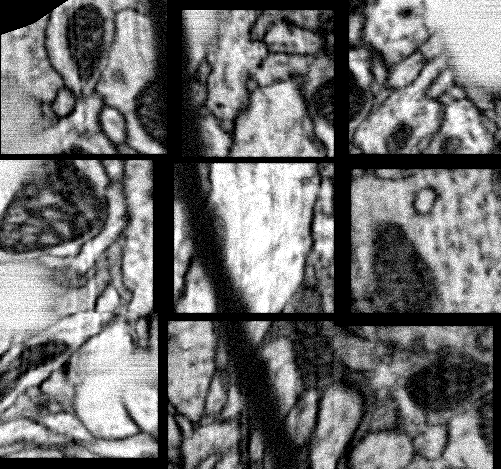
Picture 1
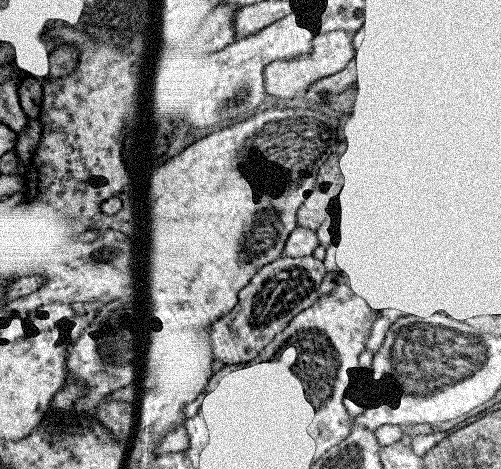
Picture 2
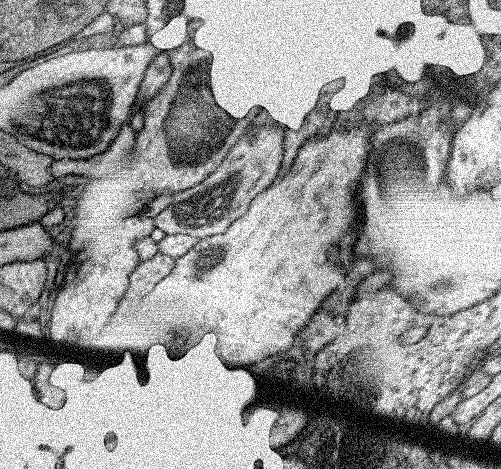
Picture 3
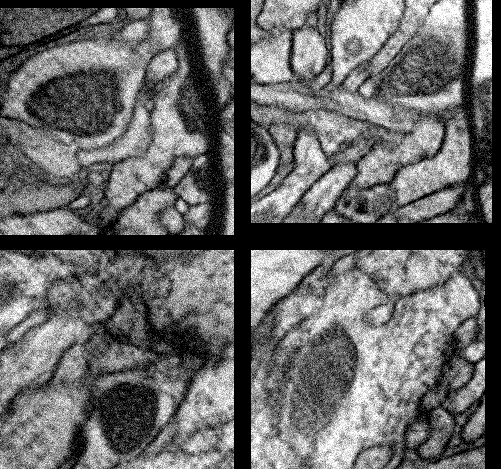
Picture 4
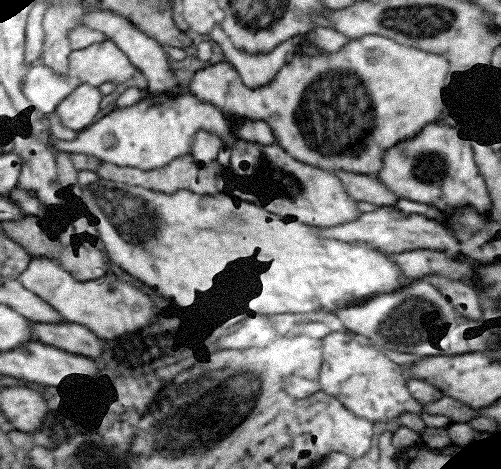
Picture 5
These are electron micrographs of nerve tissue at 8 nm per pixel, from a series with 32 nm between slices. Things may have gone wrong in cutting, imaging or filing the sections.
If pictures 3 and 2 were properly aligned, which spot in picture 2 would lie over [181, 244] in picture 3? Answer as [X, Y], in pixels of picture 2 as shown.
[294, 245]

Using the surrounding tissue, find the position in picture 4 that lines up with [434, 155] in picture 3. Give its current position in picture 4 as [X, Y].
[166, 398]

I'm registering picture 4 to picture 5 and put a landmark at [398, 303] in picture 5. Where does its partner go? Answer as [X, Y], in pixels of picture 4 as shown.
[99, 415]

